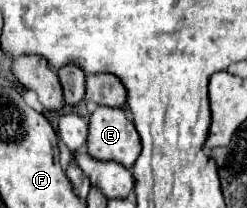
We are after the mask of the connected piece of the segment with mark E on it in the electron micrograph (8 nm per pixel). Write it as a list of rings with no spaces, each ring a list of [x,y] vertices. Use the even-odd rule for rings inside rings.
[[[97,106],[89,118],[89,136],[87,136],[87,154],[101,162],[119,162],[121,166],[131,168],[141,152],[141,138],[121,108]]]

